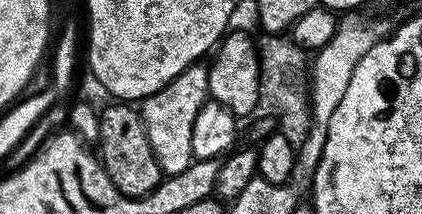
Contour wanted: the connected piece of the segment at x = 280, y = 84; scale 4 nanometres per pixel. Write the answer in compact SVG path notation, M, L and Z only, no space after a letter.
M263 35L263 40L259 41L259 55L262 63L262 94L257 98L257 106L254 109L253 115L258 118L264 118L273 114L274 110L280 112L280 126L278 126L278 132L284 136L284 139L288 141L295 150L304 146L307 136L310 134L310 118L308 115L308 100L302 93L300 95L300 88L304 86L306 78L306 71L308 68L308 56L307 53L300 49L289 39L286 39L283 35Z

